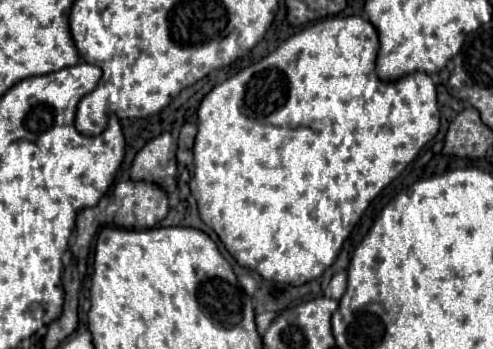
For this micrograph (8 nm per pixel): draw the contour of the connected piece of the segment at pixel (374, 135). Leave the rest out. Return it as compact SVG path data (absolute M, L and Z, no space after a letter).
M330 16L327 20L321 20L317 24L307 26L305 30L293 34L289 40L285 40L275 52L259 60L257 64L251 64L249 68L241 70L239 74L225 80L215 86L201 102L199 106L199 132L195 137L193 146L193 171L189 183L191 194L199 206L201 220L215 230L219 240L225 244L229 254L249 270L255 270L261 278L301 286L309 280L319 278L337 258L339 248L347 240L353 226L359 222L361 214L367 210L371 200L393 180L397 178L407 164L417 157L419 150L435 138L439 132L440 112L437 106L437 92L431 82L431 78L425 72L417 72L405 78L399 78L397 82L383 82L375 74L375 58L379 50L379 38L373 24L362 16Z

